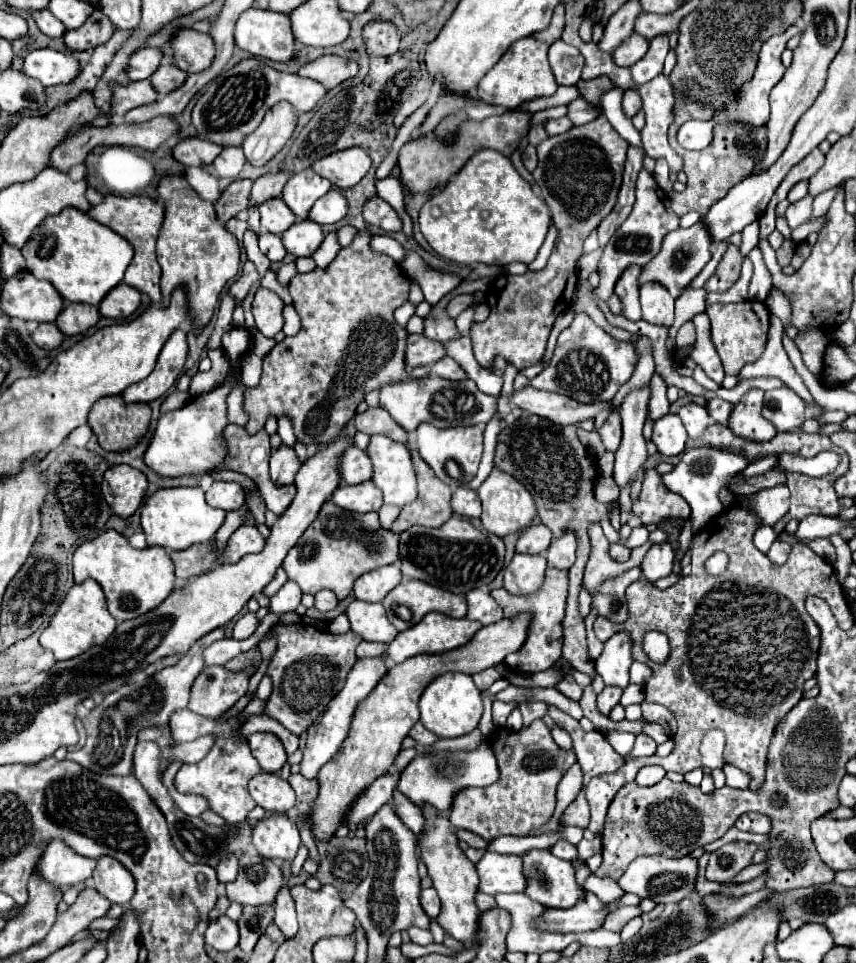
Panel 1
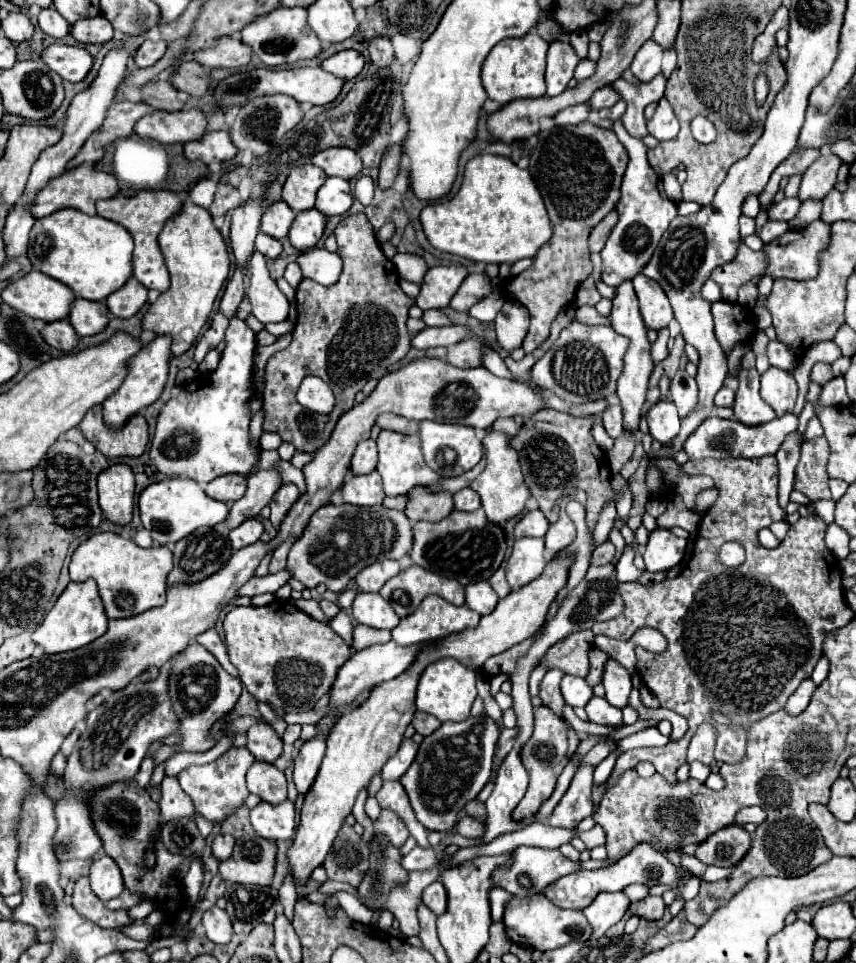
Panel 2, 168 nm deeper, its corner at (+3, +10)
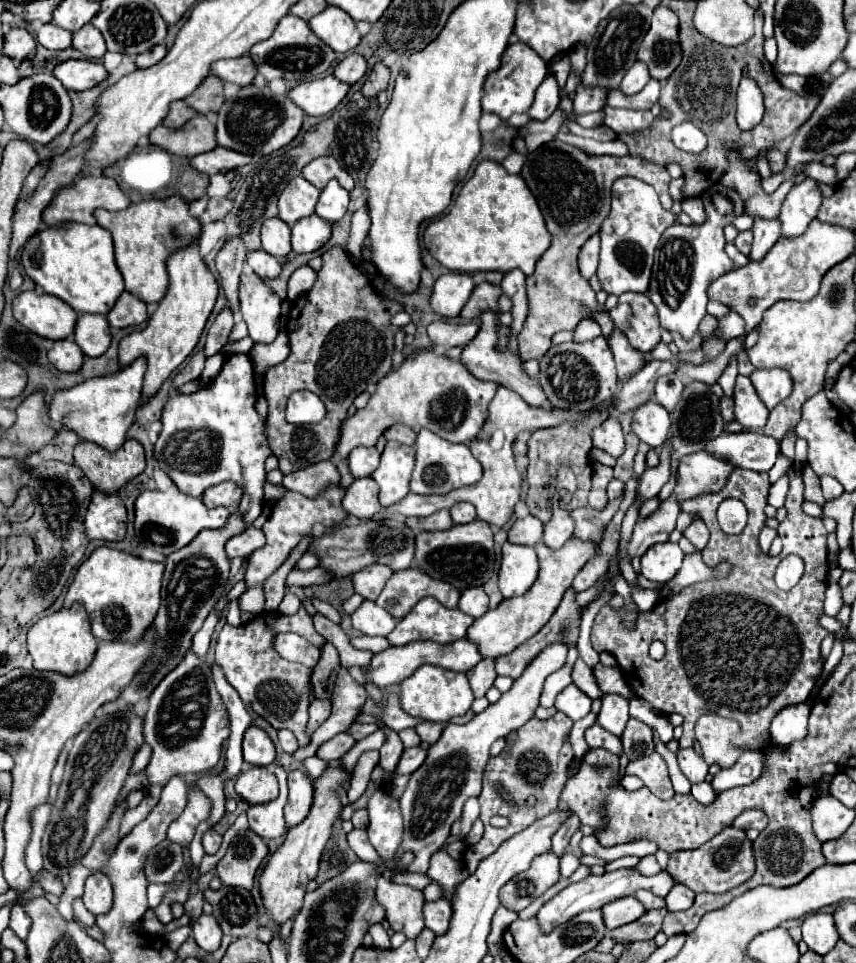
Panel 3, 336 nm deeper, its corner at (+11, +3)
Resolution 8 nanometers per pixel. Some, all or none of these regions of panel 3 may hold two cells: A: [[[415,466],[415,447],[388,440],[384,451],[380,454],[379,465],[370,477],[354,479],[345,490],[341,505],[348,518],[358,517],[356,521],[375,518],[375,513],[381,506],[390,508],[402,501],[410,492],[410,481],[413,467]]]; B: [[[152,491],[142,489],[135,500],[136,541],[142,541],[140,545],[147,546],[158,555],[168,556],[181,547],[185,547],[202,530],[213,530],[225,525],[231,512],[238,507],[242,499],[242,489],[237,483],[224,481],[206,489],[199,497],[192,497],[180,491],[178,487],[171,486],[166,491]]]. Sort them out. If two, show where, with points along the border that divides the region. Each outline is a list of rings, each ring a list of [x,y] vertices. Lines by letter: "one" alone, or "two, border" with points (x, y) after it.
A: two, border (371, 475), (371, 478), (377, 485), (377, 498), (381, 505)
B: two, border (201, 498), (201, 501), (208, 508), (221, 505), (231, 511)

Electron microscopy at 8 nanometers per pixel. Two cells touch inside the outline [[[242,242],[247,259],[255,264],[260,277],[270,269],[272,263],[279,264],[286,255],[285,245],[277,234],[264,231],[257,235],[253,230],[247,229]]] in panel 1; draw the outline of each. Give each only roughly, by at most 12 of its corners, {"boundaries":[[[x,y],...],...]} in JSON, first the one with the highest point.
{"boundaries":[[[247,229],[242,240],[248,260],[257,267],[259,276],[272,262],[261,252],[258,235]],[[264,231],[258,235],[261,252],[279,264],[286,255],[280,235]]]}

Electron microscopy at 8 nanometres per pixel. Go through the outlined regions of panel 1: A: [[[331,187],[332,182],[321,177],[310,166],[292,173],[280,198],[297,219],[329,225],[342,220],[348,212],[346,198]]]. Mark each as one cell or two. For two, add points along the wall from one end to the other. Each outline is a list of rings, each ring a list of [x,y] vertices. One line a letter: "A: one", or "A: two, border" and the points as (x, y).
A: two, border (331, 189), (322, 195), (308, 210), (308, 218)

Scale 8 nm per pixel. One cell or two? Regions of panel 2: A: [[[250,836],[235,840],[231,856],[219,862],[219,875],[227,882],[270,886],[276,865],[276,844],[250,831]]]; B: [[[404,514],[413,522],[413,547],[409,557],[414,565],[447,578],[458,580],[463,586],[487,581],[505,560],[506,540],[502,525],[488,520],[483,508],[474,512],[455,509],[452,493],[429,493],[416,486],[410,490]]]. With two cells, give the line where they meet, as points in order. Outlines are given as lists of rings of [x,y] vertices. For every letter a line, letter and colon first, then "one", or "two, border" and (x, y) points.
A: one
B: two, border (455, 509), (437, 521), (420, 520), (414, 524)

